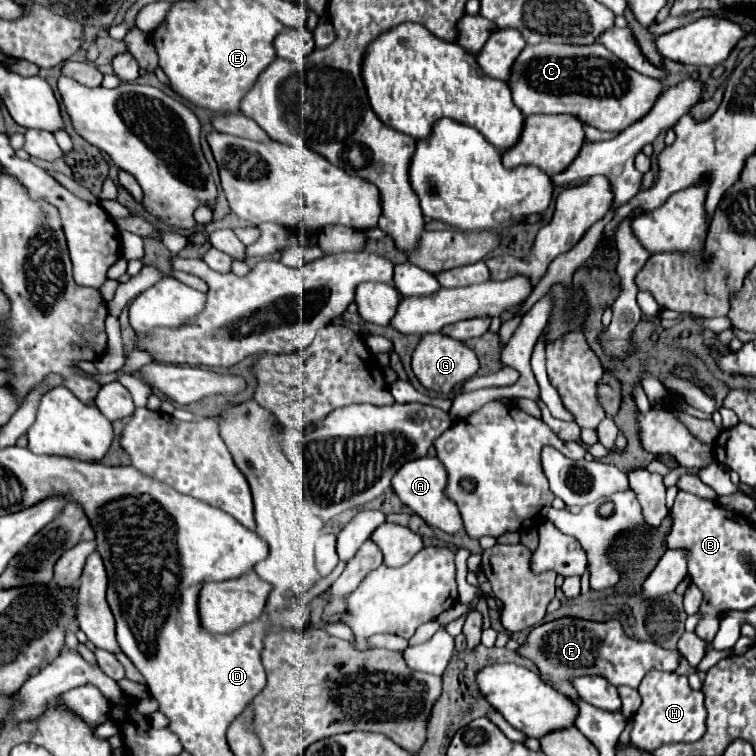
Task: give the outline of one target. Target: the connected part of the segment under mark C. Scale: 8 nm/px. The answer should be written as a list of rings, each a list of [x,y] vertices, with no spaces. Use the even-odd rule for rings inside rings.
[[[540,42],[536,46],[526,46],[522,54],[514,60],[510,68],[510,90],[512,100],[520,108],[524,116],[530,114],[572,114],[582,120],[582,124],[594,126],[606,132],[622,132],[630,124],[638,122],[638,118],[646,116],[648,110],[660,96],[662,86],[656,78],[648,78],[638,74],[636,70],[628,68],[620,58],[616,58],[610,50],[602,44],[588,44],[588,46],[574,46],[574,44],[550,44]]]

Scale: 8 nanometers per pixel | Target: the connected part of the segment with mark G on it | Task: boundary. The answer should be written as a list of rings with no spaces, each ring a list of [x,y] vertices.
[[[424,334],[418,348],[412,354],[412,370],[426,390],[450,392],[454,386],[464,384],[468,378],[476,374],[478,358],[470,348],[466,348],[462,342],[454,338],[446,338],[442,334]]]

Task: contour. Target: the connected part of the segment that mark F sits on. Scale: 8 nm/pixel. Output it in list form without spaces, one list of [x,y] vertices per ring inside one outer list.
[[[560,618],[554,622],[540,624],[530,630],[526,644],[520,648],[520,654],[534,660],[538,670],[544,676],[548,676],[562,694],[568,694],[574,700],[578,698],[578,694],[568,682],[568,678],[572,676],[598,674],[604,676],[614,686],[626,684],[630,688],[638,688],[640,680],[652,668],[664,670],[664,650],[658,644],[628,638],[616,620],[590,622],[590,620]]]

